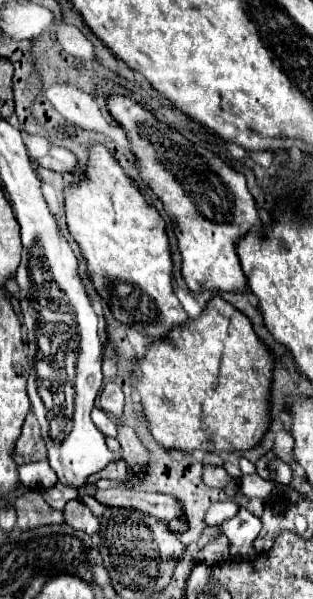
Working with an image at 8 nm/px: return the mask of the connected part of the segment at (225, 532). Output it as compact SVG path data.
M241 508L235 518L225 520L219 526L219 534L229 540L231 556L241 556L241 558L249 558L251 554L255 554L253 542L259 536L259 530L261 530L261 520L253 516L247 508Z

